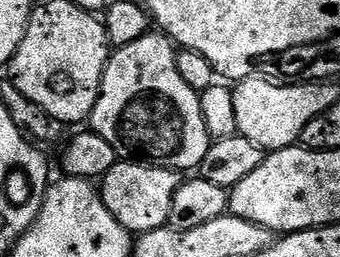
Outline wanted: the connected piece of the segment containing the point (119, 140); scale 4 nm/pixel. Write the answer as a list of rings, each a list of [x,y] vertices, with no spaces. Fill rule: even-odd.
[[[149,34],[109,55],[90,128],[114,146],[117,157],[173,170],[199,169],[206,158],[210,137],[202,122],[200,93],[178,74],[177,51],[167,36]]]

